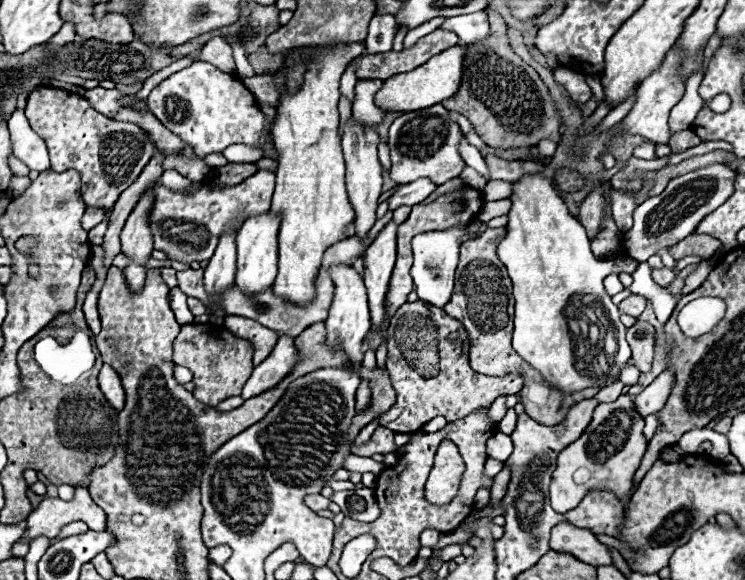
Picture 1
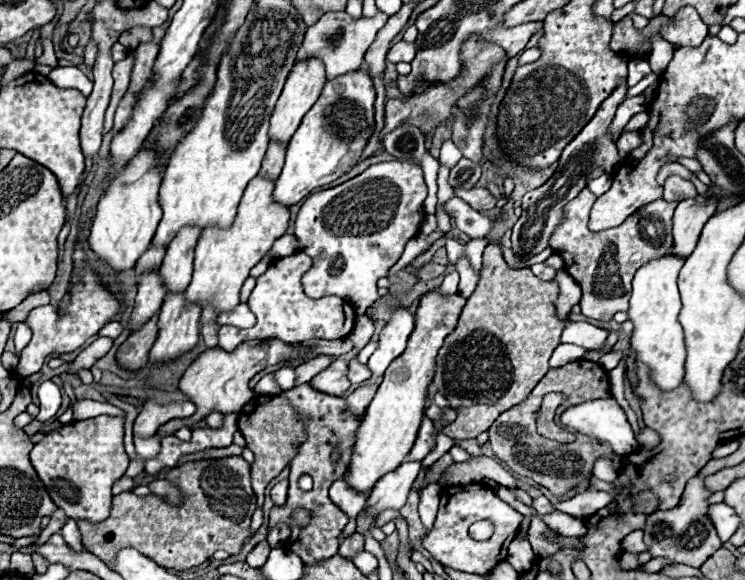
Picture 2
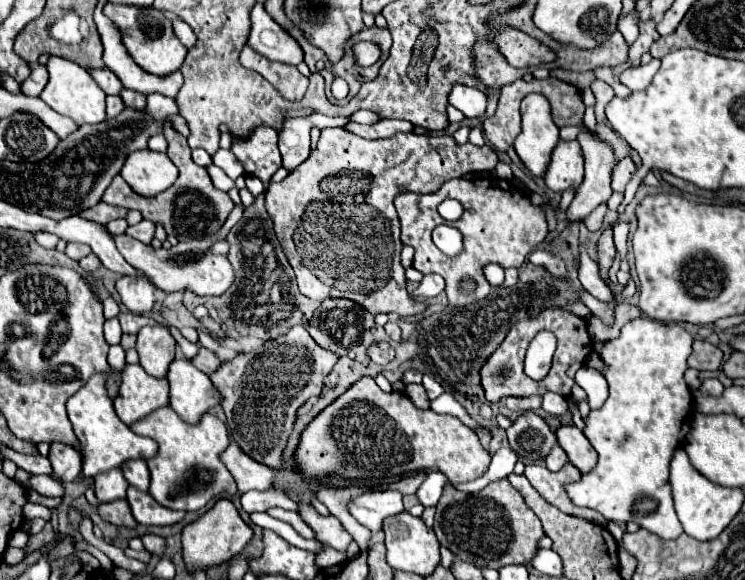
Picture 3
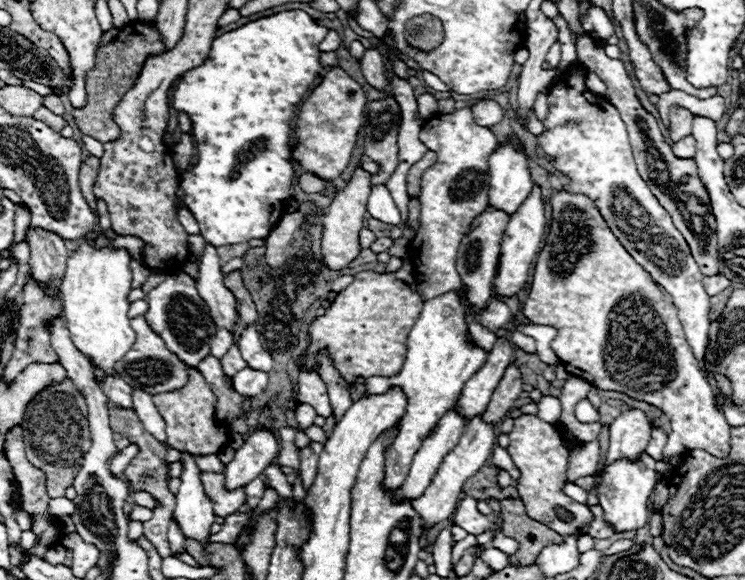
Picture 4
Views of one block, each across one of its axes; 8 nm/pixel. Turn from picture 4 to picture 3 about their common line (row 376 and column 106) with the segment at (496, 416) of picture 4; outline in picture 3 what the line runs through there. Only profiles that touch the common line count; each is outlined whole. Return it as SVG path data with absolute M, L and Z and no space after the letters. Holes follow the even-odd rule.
M114 500L114 502L106 502L106 504L98 504L98 514L102 516L102 520L116 524L116 526L126 526L126 528L136 526L136 520L134 520L126 500Z

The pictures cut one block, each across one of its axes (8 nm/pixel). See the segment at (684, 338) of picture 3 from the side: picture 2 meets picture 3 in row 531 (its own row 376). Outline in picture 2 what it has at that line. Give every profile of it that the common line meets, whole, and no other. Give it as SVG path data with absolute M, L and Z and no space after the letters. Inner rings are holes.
M662 256L658 260L648 262L642 266L634 276L634 290L628 308L628 320L634 324L630 336L630 354L636 362L644 362L650 372L650 380L664 392L676 390L684 376L684 332L678 322L680 314L680 294L678 294L678 272L684 260L676 256Z

